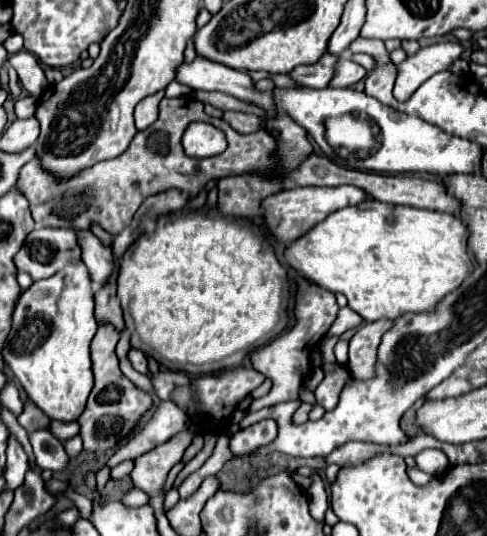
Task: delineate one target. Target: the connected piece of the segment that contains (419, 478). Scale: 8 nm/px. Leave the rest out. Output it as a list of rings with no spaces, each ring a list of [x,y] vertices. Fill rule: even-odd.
[[[414,466],[414,468],[408,468],[406,472],[408,472],[408,476],[410,476],[410,480],[412,480],[414,484],[418,484],[418,486],[424,486],[424,484],[428,484],[428,482],[432,480],[432,476],[430,476],[430,474],[426,474],[426,472],[422,472],[422,470],[418,470],[416,466]]]

